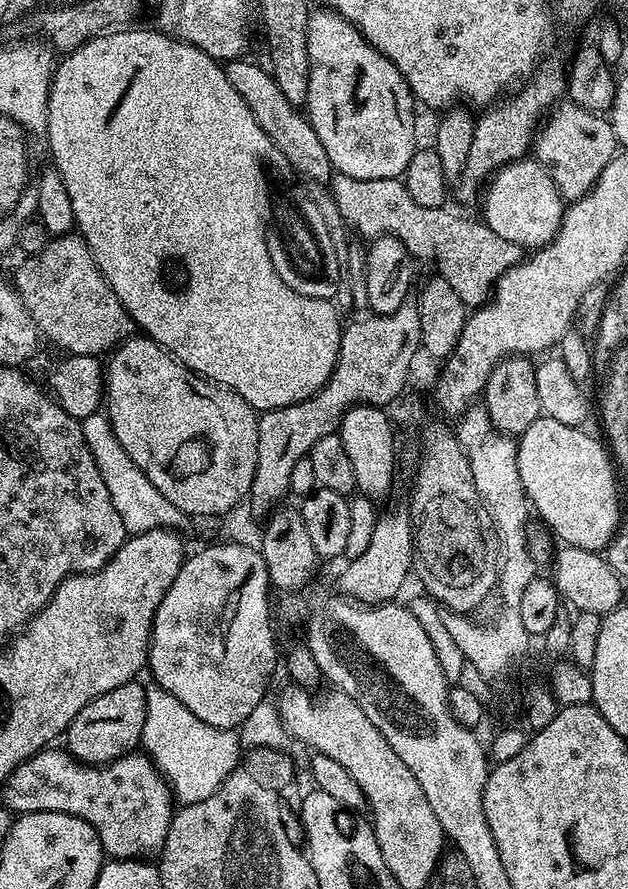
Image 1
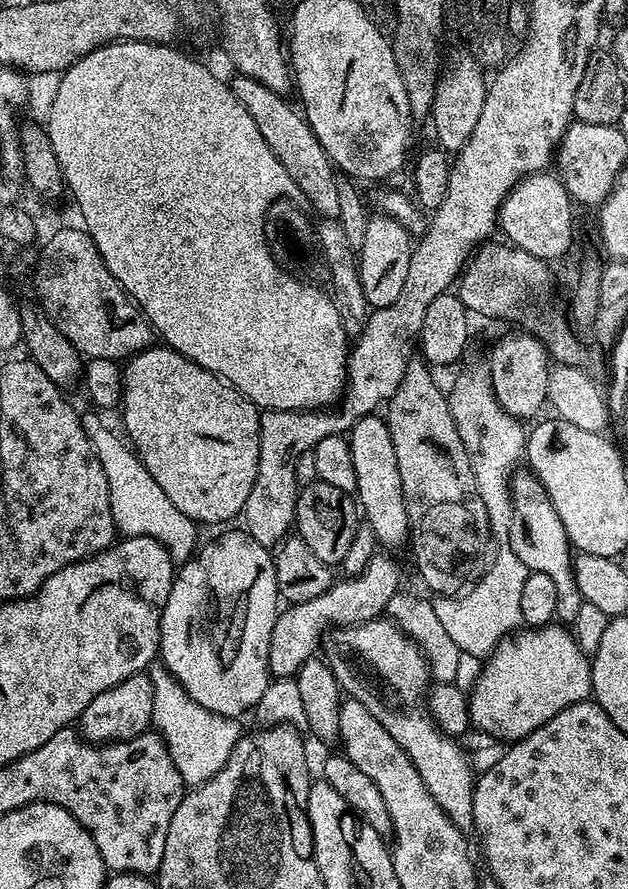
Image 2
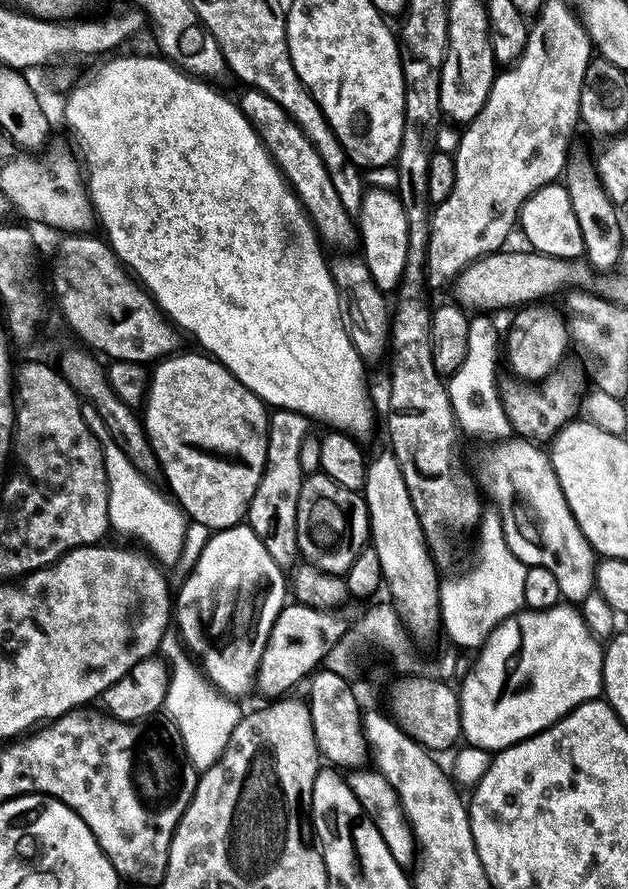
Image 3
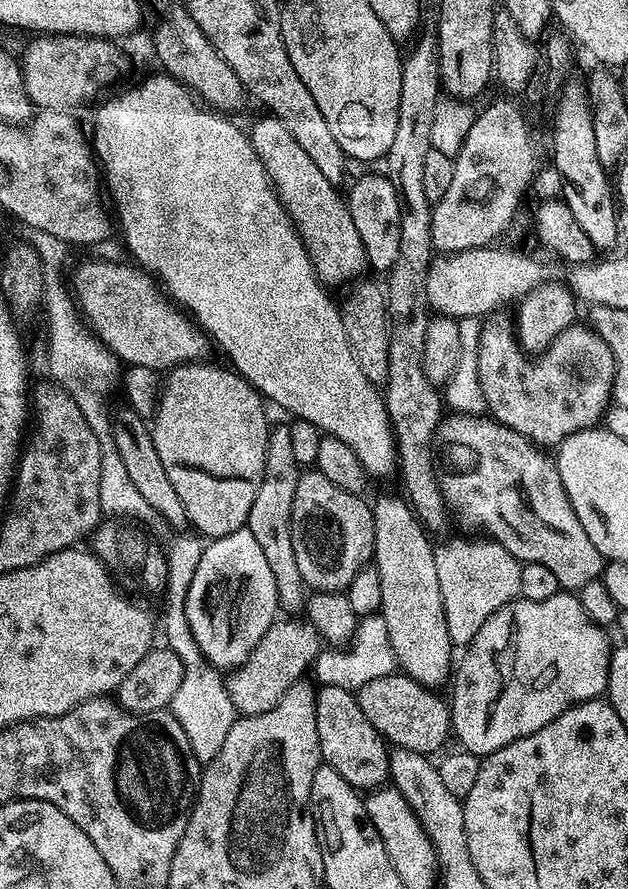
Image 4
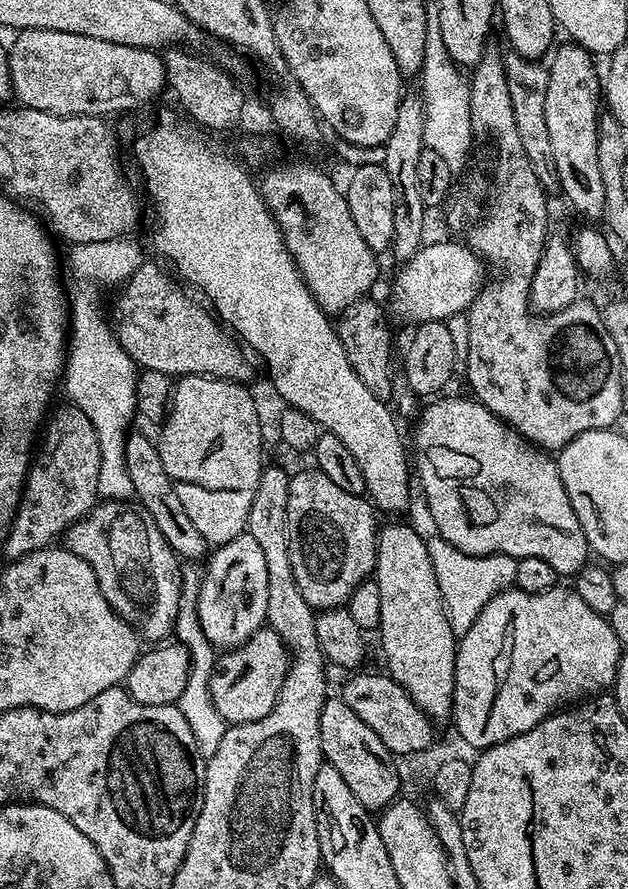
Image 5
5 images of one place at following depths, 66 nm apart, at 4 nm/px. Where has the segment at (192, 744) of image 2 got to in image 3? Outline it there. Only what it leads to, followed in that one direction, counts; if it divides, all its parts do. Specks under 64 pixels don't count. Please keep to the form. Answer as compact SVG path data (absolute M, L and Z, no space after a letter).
M180 664L174 668L162 712L163 715L168 715L167 723L174 729L183 755L193 768L209 768L214 766L214 762L218 762L218 758L222 758L222 754L228 749L230 734L234 734L234 726L238 726L242 715L242 709L236 704L239 703L217 692L199 667L187 668Z

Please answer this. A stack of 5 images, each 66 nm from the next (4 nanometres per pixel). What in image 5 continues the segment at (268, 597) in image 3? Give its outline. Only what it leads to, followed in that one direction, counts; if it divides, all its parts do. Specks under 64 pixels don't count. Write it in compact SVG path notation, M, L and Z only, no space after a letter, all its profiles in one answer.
M245 530L238 538L219 545L207 557L208 569L202 572L200 586L196 590L196 617L200 623L202 634L216 650L231 650L246 644L248 639L259 628L265 627L266 614L266 557L262 554L262 546L258 546L258 538L254 538Z

